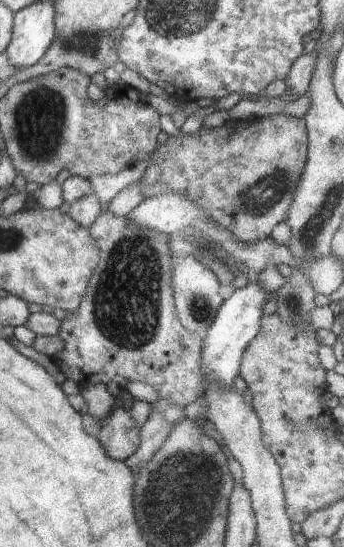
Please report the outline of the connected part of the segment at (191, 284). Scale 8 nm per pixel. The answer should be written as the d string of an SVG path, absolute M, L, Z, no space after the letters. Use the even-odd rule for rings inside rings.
M193 256L175 257L173 261L175 261L172 267L173 297L175 297L175 307L177 307L181 325L188 332L199 334L204 339L208 326L211 325L216 311L223 303L223 298L219 294L219 288L222 285L215 273Z

